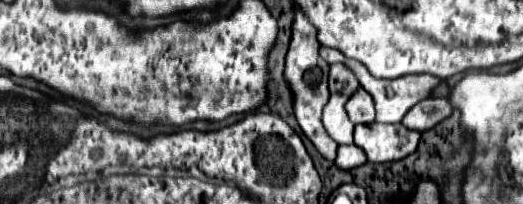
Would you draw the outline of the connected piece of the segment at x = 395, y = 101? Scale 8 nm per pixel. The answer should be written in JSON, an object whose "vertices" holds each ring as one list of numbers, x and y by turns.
{"vertices":[[322,47,322,49,320,49,320,55,322,55,322,59,326,59,328,63,344,63,348,69,354,71,354,75,358,77,360,85,374,97,374,103,376,103,376,121,380,121,380,123,400,123,402,117,404,117,418,101,428,99,428,97,432,95,434,87,438,87,438,83,440,83,440,79,434,77,434,75,404,75,404,77,398,77,398,79,378,79,378,77,370,75,370,71,368,71,362,63,358,63,358,61,346,57,346,55,342,55,338,49]]}

